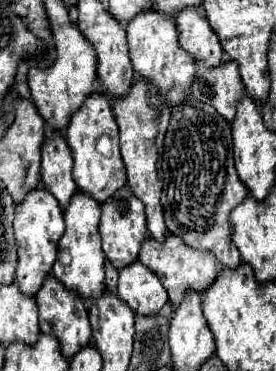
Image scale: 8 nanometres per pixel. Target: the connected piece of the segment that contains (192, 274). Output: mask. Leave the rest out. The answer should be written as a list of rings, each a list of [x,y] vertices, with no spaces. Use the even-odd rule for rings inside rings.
[[[167,233],[165,241],[153,241],[153,237],[147,237],[141,243],[139,261],[161,277],[161,283],[167,289],[173,305],[181,303],[183,293],[187,289],[203,291],[217,277],[217,259],[213,257],[213,253],[205,253],[201,249],[189,249],[189,245],[185,245],[185,241],[181,241],[179,237],[173,237],[173,233]]]

